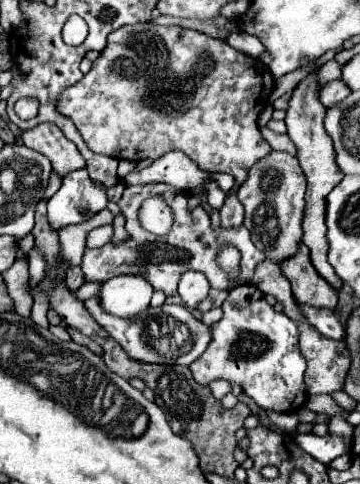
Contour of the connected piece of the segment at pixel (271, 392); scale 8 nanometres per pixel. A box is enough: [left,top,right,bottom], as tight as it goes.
[189,284,305,412]

